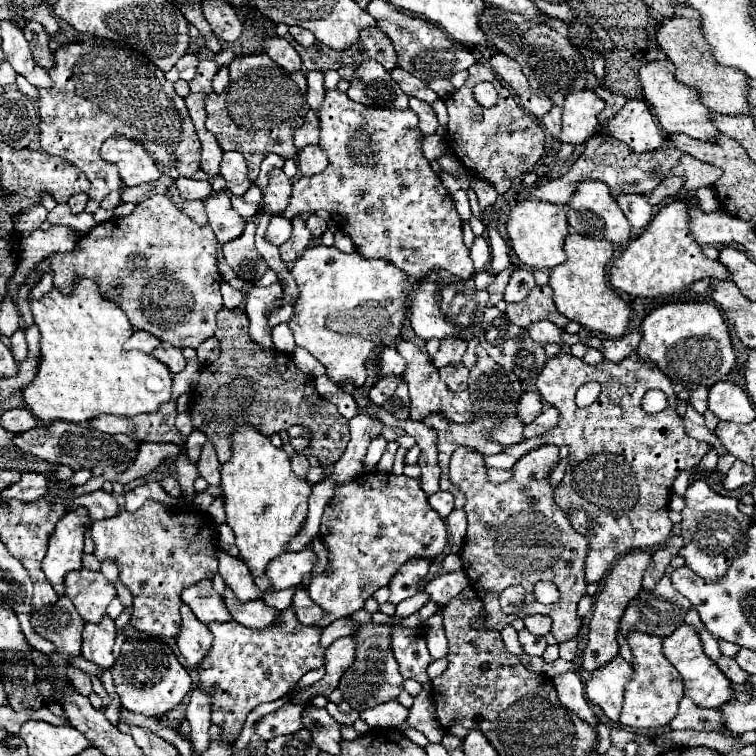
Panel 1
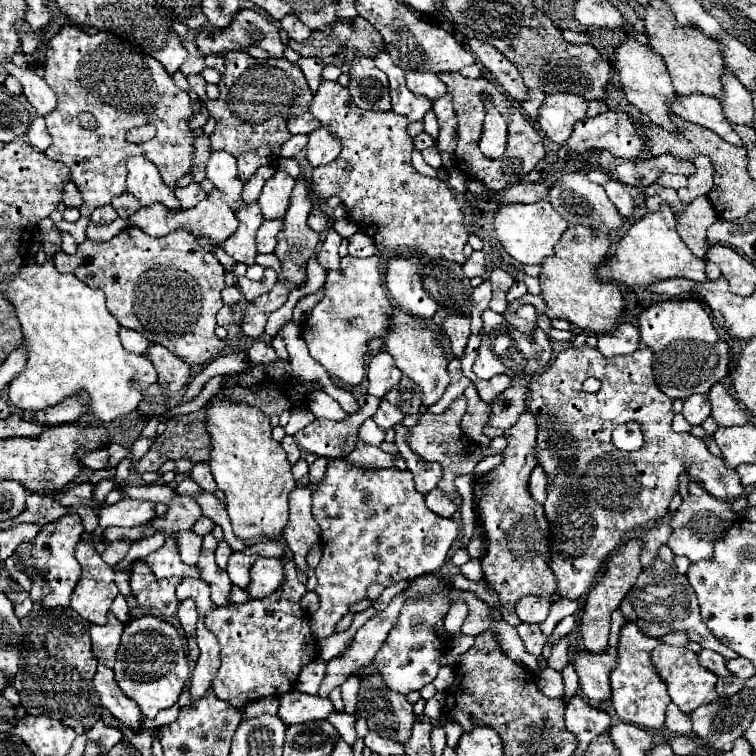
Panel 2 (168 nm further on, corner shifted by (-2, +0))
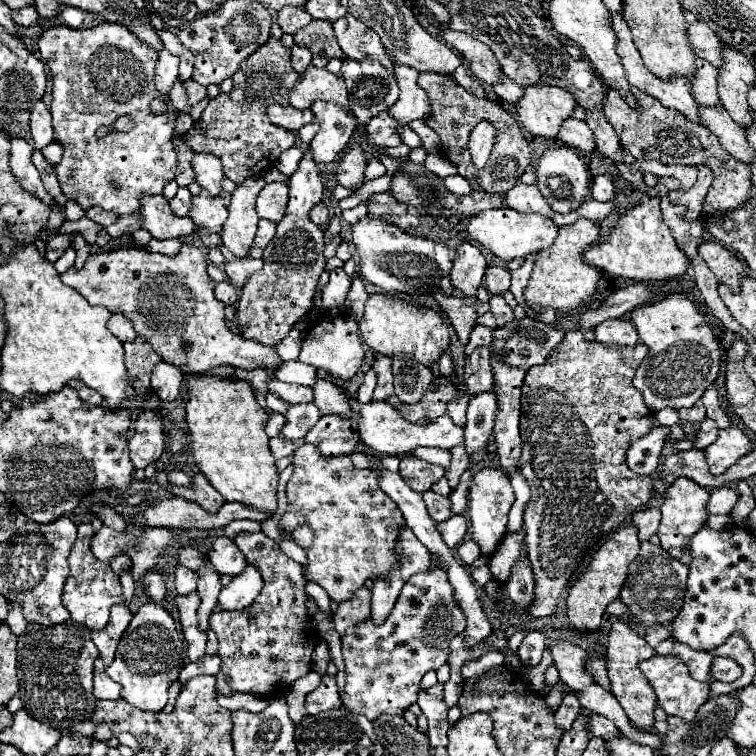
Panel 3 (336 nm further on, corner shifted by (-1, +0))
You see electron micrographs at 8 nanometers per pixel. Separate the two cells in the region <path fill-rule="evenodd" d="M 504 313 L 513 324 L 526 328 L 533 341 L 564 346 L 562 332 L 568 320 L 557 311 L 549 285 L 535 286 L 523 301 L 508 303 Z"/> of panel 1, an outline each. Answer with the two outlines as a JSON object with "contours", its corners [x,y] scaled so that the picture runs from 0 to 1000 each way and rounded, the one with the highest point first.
{"contours":[[[[726,377],[708,378],[692,398],[672,401],[667,414],[679,429],[696,434],[701,427],[725,422],[738,434],[747,434],[751,423],[737,411]]],[[[714,422],[706,427],[697,430],[696,438],[700,439],[700,443],[704,446],[705,451],[721,458],[724,455],[739,455],[739,458],[746,458],[746,451],[743,448],[743,434],[738,434],[726,425],[725,422]]]]}

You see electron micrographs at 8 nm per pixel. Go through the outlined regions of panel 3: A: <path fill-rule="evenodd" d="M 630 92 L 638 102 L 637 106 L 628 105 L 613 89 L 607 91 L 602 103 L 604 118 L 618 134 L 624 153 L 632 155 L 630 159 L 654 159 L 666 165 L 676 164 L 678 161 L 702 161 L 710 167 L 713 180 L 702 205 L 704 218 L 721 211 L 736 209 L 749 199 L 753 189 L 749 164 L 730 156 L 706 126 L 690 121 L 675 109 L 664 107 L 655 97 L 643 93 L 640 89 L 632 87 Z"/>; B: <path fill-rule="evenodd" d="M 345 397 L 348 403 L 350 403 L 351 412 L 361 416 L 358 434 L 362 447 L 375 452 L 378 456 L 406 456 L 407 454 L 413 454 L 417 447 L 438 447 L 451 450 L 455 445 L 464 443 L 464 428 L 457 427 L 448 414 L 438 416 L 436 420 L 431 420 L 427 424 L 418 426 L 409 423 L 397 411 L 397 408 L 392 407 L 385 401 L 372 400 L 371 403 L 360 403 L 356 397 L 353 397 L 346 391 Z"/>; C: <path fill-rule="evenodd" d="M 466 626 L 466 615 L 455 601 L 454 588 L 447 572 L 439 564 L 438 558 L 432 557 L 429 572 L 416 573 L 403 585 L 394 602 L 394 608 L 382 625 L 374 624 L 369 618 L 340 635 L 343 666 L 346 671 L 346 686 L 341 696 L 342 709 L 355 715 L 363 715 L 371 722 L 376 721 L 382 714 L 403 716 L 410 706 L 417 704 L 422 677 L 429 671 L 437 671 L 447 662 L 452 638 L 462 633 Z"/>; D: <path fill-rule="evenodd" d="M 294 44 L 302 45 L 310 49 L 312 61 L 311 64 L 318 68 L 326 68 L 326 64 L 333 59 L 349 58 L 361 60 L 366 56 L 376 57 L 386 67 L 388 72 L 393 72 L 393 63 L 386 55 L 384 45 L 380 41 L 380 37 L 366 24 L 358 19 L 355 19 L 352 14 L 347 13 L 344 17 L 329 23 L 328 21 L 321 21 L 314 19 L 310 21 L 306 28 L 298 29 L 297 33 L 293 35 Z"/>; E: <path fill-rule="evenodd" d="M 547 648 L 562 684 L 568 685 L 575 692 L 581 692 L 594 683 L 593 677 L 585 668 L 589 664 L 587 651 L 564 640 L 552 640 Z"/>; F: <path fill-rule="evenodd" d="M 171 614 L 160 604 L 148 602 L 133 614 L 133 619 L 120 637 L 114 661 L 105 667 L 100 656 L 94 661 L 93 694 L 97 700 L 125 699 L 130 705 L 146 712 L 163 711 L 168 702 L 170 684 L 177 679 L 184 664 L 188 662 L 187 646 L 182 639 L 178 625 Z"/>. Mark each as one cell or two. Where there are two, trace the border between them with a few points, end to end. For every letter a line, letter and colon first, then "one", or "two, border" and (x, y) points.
A: one
B: one
C: one
D: two, border (331, 23), (333, 36), (345, 57)
E: one
F: two, border (105, 667), (104, 672), (120, 686), (121, 698)

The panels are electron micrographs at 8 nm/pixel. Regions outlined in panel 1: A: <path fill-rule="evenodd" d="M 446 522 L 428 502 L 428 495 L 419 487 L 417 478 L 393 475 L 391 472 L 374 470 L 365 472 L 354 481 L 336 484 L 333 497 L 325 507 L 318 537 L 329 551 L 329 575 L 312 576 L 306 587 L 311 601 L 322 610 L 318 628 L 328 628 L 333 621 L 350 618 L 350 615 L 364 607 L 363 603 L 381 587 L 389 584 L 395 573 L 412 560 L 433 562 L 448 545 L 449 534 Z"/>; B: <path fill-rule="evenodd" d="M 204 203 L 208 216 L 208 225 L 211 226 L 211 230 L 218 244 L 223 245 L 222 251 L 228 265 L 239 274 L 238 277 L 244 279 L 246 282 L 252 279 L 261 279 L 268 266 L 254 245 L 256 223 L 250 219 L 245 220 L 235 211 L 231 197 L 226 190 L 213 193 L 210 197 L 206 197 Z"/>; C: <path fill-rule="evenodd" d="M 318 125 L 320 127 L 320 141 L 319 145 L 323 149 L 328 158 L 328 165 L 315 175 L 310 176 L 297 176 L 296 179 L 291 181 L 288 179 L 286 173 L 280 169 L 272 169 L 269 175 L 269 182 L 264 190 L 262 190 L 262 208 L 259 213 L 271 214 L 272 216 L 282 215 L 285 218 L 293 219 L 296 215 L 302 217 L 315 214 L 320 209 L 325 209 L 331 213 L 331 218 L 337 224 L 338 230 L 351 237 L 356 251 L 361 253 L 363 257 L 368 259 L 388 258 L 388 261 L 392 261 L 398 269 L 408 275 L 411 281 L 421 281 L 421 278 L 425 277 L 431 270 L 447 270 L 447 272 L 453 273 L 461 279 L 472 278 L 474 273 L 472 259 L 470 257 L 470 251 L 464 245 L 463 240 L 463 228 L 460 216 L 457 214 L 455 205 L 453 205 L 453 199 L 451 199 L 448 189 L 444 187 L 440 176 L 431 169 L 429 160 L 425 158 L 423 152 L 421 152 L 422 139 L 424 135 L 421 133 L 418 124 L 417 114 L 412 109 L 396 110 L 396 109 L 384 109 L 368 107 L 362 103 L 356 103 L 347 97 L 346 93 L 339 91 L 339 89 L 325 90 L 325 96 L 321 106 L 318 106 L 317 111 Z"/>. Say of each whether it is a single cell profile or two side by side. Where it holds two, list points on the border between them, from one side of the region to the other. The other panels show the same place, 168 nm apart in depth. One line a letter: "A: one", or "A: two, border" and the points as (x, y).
A: one
B: two, border (246, 220), (242, 232), (222, 244)
C: two, border (292, 181), (289, 200), (282, 211), (283, 213)

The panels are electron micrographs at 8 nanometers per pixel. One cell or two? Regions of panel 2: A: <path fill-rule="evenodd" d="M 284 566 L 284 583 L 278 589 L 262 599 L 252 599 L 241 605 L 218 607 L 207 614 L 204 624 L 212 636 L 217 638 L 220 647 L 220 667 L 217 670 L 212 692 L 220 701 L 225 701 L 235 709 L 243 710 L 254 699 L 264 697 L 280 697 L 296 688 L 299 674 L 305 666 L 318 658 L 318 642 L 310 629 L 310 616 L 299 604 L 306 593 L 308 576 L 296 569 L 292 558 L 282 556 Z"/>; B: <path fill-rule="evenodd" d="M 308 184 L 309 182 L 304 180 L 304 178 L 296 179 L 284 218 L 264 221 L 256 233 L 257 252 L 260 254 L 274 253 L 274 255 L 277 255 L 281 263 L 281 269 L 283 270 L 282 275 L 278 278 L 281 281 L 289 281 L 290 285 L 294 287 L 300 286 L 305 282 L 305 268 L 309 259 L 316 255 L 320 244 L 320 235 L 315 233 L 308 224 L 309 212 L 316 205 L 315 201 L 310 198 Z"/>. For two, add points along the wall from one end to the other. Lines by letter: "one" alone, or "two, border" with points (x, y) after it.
A: one
B: two, border (283, 219), (283, 227), (276, 237), (274, 252)

